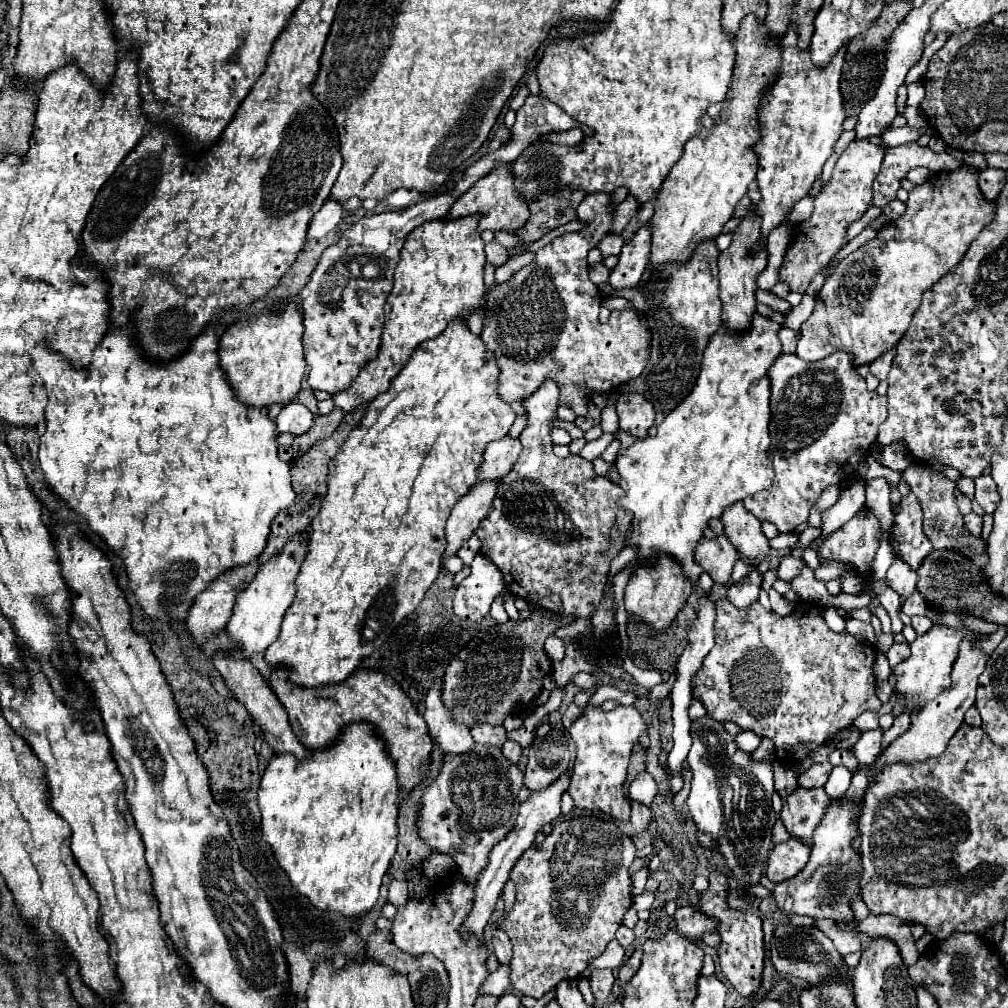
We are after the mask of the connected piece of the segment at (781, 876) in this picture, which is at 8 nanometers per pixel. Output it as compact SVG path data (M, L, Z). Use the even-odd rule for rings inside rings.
M789 839L785 843L777 843L769 855L765 875L773 883L793 879L807 865L809 853L811 853L809 847L799 839Z

